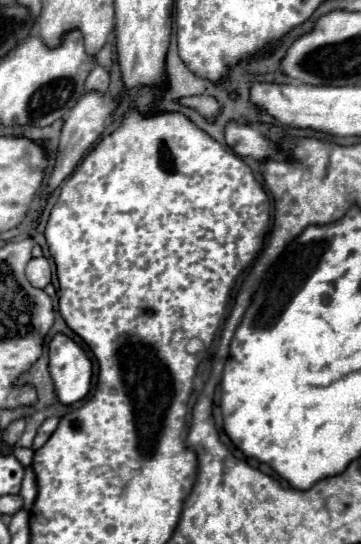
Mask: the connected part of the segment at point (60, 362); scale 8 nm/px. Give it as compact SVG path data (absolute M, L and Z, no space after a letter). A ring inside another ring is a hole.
M56 334L50 342L50 376L62 404L80 402L92 386L92 360L70 336Z

